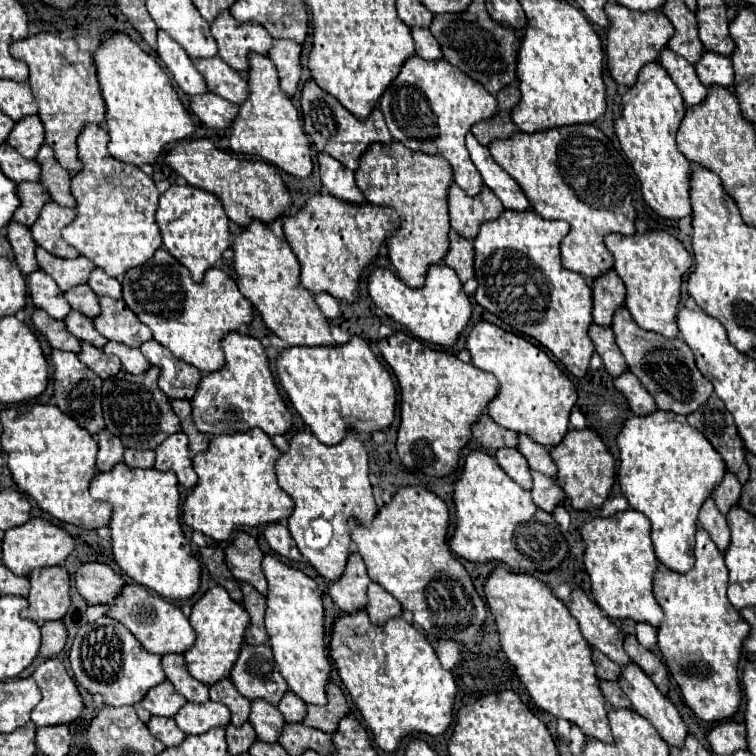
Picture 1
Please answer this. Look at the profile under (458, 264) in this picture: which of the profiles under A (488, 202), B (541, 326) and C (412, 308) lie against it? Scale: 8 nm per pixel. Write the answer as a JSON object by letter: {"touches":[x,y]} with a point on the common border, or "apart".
{"A":{"touches":[461,235]},"B":{"touches":[474,258]},"C":{"touches":[453,270]}}

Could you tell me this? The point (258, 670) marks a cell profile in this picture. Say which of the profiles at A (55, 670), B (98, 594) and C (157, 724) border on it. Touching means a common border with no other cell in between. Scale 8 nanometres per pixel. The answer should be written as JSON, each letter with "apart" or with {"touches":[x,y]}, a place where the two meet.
{"A":"apart","B":"apart","C":"apart"}

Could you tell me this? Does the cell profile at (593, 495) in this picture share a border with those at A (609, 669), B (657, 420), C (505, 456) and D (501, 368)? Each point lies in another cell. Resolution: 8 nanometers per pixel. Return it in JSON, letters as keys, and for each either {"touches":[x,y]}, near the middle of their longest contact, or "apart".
{"A":"apart","B":{"touches":[616,470]},"C":"apart","D":{"touches":[561,440]}}

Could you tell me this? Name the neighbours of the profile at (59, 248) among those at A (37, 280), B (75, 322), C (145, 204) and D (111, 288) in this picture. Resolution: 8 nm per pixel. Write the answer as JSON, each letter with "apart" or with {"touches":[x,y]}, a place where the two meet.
{"A":"apart","B":"apart","C":{"touches":[63,237]},"D":"apart"}

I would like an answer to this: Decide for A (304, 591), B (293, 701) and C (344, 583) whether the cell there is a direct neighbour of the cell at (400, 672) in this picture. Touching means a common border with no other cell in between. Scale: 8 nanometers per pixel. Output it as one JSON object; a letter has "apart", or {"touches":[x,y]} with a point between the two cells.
{"A":{"touches":[330,654]},"B":"apart","C":{"touches":[353,612]}}

